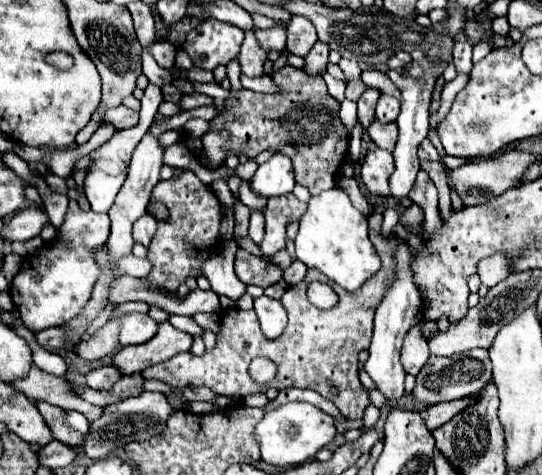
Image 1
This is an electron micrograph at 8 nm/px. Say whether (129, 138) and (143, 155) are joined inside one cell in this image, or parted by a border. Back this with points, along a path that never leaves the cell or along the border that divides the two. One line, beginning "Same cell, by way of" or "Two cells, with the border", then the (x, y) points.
Two cells, with the border (108, 214), (122, 185), (126, 182), (129, 162), (134, 149), (136, 149), (136, 145), (140, 143), (142, 137), (148, 132)

